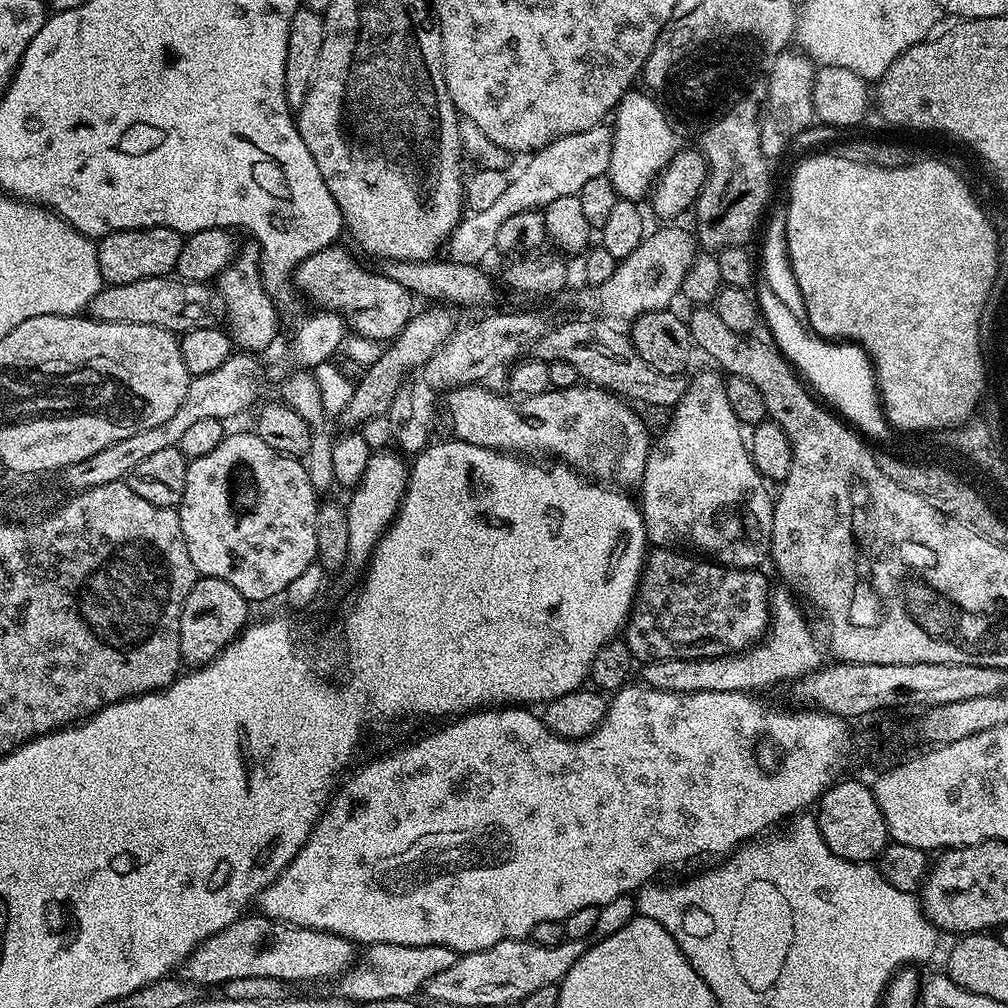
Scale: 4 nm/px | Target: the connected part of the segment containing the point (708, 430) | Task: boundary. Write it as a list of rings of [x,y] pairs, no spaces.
[[[719,371],[700,372],[696,377],[688,380],[688,389],[682,394],[682,398],[676,403],[675,408],[671,409],[670,416],[672,421],[664,428],[664,433],[660,437],[651,441],[648,449],[648,461],[642,482],[638,485],[638,503],[640,512],[644,515],[644,525],[648,527],[648,538],[656,546],[684,546],[689,544],[697,553],[711,558],[721,564],[727,564],[729,568],[754,568],[759,569],[760,563],[769,559],[772,551],[772,527],[774,526],[774,514],[772,506],[774,503],[773,493],[768,493],[769,485],[766,483],[760,471],[754,466],[749,445],[746,443],[746,432],[740,420],[734,414],[730,406],[730,398],[726,398],[725,377]]]

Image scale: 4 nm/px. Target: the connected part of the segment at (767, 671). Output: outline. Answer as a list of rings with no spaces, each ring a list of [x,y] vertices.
[[[787,587],[773,591],[770,596],[770,635],[763,642],[757,642],[735,656],[719,656],[713,660],[654,660],[643,665],[643,683],[649,688],[657,688],[663,692],[681,692],[690,694],[694,692],[747,692],[755,693],[755,688],[768,688],[771,684],[780,684],[783,680],[795,682],[808,672],[815,672],[825,663],[824,656],[820,653],[820,644],[800,609],[801,601]]]

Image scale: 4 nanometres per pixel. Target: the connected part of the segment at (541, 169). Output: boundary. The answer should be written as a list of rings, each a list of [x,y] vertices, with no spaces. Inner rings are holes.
[[[599,124],[590,130],[575,132],[572,135],[560,136],[544,148],[539,148],[527,160],[528,164],[508,183],[505,193],[487,210],[469,211],[457,224],[451,234],[451,259],[455,263],[481,263],[496,248],[498,231],[502,222],[514,214],[544,209],[558,198],[579,195],[579,192],[590,179],[605,175],[612,149],[612,133],[609,127]]]

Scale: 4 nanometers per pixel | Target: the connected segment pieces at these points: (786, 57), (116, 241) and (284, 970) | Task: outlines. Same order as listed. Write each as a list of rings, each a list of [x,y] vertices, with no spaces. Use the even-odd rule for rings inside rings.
[[[783,50],[774,62],[772,72],[766,77],[768,101],[760,117],[760,137],[762,154],[766,158],[780,156],[787,148],[793,147],[793,140],[814,124],[816,111],[812,101],[812,91],[816,81],[817,65],[803,51]]]
[[[127,228],[99,237],[96,244],[98,270],[105,285],[129,284],[142,278],[167,276],[175,273],[176,263],[183,252],[185,237],[169,228]]]
[[[263,914],[252,915],[245,915],[226,930],[201,942],[183,962],[183,979],[201,986],[223,986],[232,979],[249,977],[278,978],[287,982],[328,980],[331,976],[342,976],[357,959],[357,945],[351,940],[335,936],[333,932],[282,924]]]

